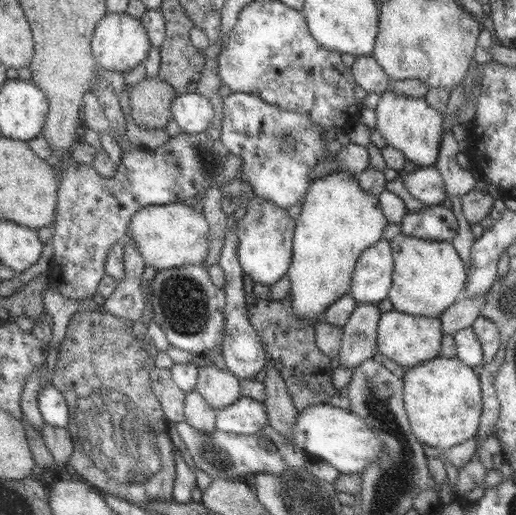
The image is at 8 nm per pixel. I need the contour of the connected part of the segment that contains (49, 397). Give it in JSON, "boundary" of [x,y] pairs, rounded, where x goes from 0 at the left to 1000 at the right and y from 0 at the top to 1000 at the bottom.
{"boundary":[[[95,746],[76,767],[76,790],[91,823],[132,831],[138,817],[138,788],[110,751]]]}

